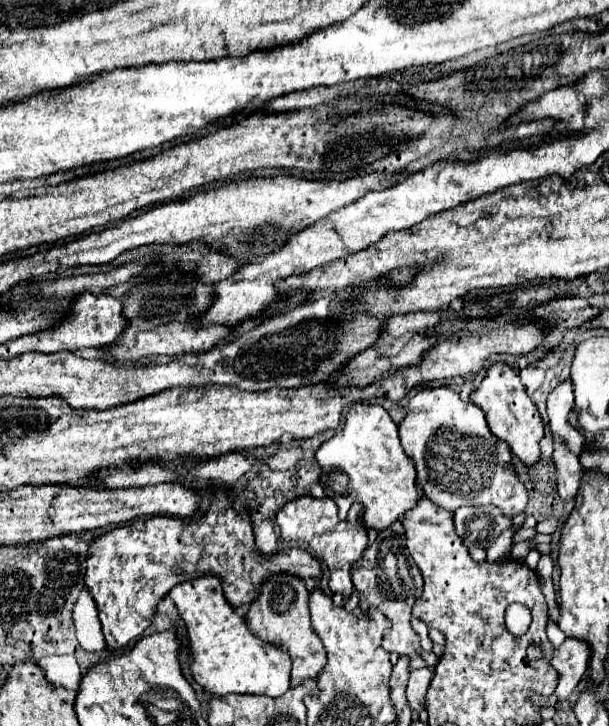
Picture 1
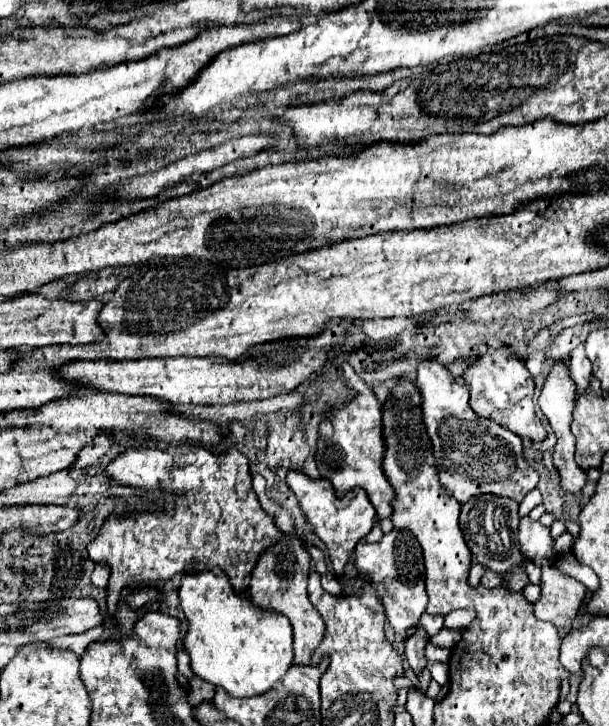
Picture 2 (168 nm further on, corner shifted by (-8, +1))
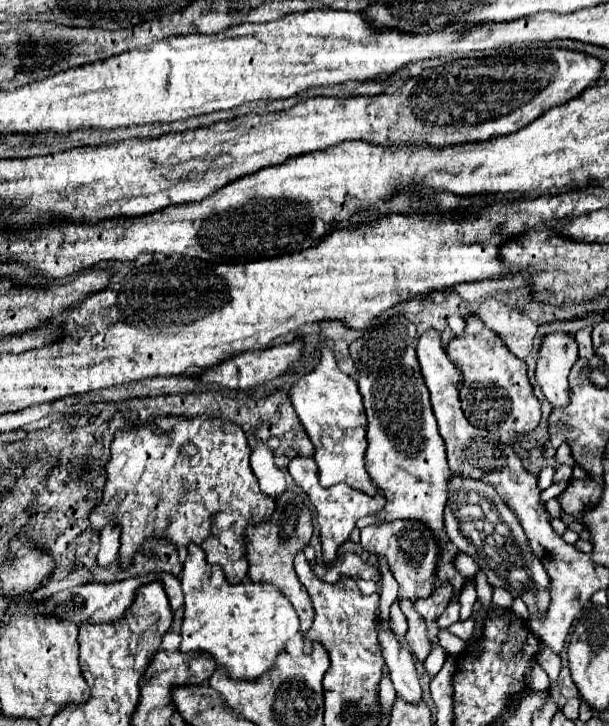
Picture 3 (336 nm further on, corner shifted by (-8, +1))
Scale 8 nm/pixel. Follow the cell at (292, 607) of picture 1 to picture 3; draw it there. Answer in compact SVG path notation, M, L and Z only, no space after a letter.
M286 490L276 498L274 514L260 522L250 524L246 528L246 556L248 556L248 576L252 582L272 582L276 584L284 596L292 602L296 614L300 616L300 630L306 632L314 620L314 608L310 604L310 596L306 588L300 584L294 572L294 556L302 552L312 538L312 514L304 504L304 498L296 492Z

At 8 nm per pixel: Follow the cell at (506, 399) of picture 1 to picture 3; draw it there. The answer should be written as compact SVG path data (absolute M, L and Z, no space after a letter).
M478 316L466 318L462 336L456 336L448 344L448 356L460 366L460 404L472 426L488 432L514 432L528 434L536 430L540 420L540 402L532 392L526 376L526 362L516 358L496 332L486 328Z

